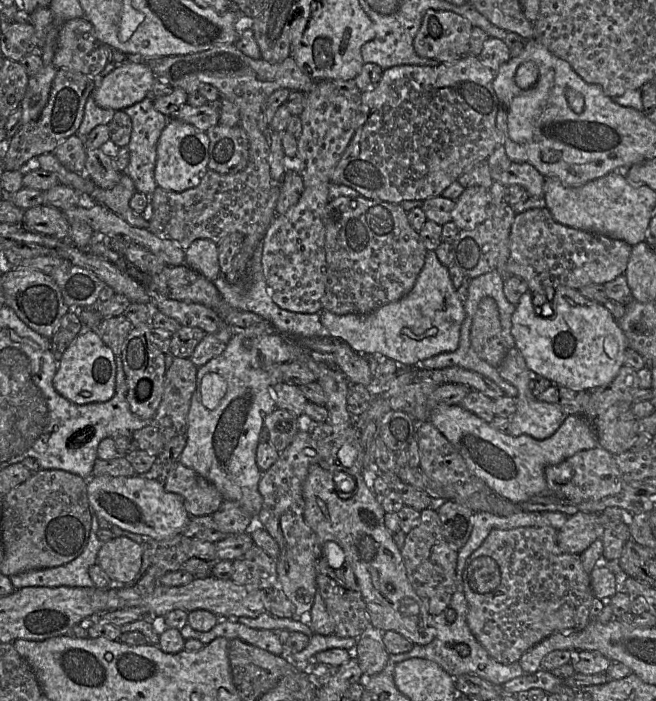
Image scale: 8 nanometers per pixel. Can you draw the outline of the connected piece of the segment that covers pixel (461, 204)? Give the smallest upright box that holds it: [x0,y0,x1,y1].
[453,186,490,230]

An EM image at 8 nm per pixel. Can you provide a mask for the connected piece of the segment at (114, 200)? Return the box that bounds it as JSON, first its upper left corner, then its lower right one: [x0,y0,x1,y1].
[87,174,148,228]

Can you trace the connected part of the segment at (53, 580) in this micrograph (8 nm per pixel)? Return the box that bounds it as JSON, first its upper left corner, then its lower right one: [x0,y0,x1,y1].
[9,510,101,588]

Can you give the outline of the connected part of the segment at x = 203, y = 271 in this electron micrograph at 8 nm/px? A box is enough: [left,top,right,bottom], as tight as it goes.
[185,239,221,281]

